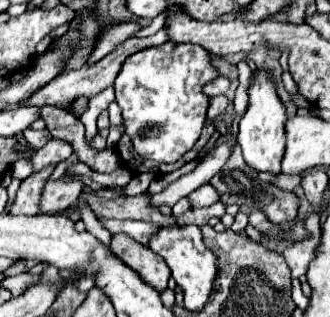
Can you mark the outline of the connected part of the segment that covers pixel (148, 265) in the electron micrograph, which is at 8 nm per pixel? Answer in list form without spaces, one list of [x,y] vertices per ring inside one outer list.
[[[115,234],[111,238],[111,252],[125,262],[131,270],[135,270],[143,282],[147,282],[157,292],[163,292],[169,282],[169,266],[165,266],[163,258],[153,254],[147,246],[141,246],[133,238],[125,234]]]

